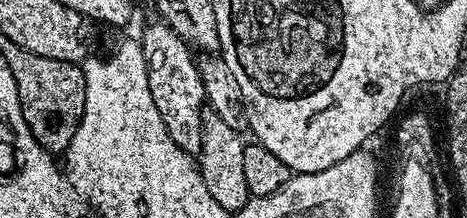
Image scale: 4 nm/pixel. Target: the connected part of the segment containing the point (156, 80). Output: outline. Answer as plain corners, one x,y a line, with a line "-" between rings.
163,22
144,29
138,43
143,50
143,57
146,58
150,94
158,114
162,117
163,125
166,126
166,132
183,152
191,156
199,155
206,98
199,65
191,47

